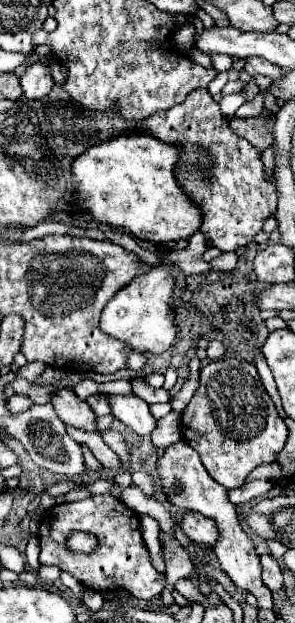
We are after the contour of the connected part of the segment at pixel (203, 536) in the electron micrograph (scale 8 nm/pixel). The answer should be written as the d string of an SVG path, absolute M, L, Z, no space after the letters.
M184 512L182 518L178 520L178 526L192 542L198 542L198 544L214 546L216 538L218 538L218 528L216 528L214 520L202 516L198 512Z

